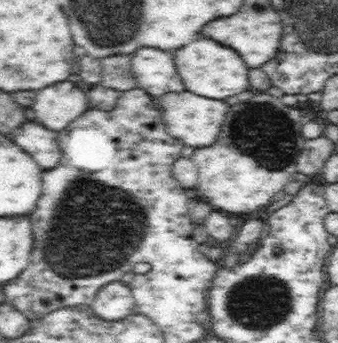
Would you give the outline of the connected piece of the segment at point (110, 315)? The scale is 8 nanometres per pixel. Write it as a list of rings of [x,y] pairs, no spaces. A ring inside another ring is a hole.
[[[118,281],[106,284],[106,287],[98,291],[91,307],[94,315],[111,323],[132,315],[134,305],[133,292],[129,286]]]

